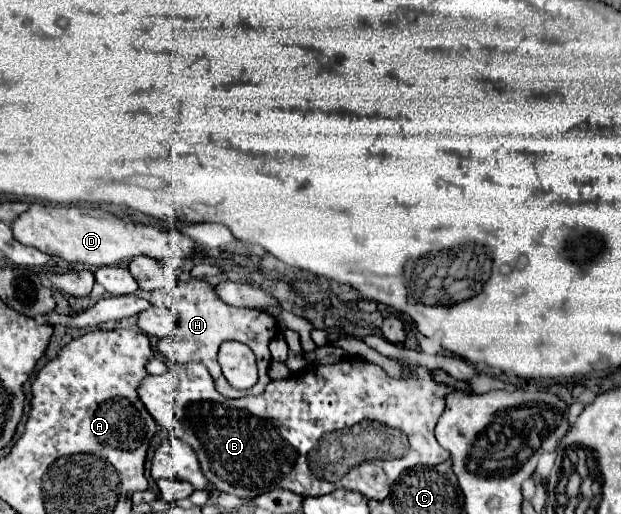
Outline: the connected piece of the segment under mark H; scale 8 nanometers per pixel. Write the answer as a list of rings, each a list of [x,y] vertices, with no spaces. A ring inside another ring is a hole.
[[[189,280],[189,282],[177,282],[177,286],[167,292],[165,296],[167,308],[175,314],[177,322],[175,322],[175,330],[159,340],[157,348],[159,352],[165,356],[167,362],[177,362],[177,364],[187,364],[187,362],[201,362],[207,366],[209,374],[213,376],[215,388],[219,390],[219,394],[223,394],[225,398],[243,398],[249,394],[261,394],[265,390],[265,386],[271,382],[271,378],[267,376],[267,368],[271,362],[269,356],[269,348],[267,344],[271,342],[273,336],[277,336],[277,322],[271,314],[263,312],[263,310],[253,310],[253,308],[233,308],[227,306],[225,302],[219,300],[219,296],[215,294],[213,286],[209,286],[205,280]],[[227,340],[237,340],[247,344],[255,358],[257,358],[257,366],[259,366],[259,382],[249,388],[249,390],[235,390],[229,386],[229,382],[225,380],[219,362],[217,362],[217,350],[221,346],[221,342]]]

